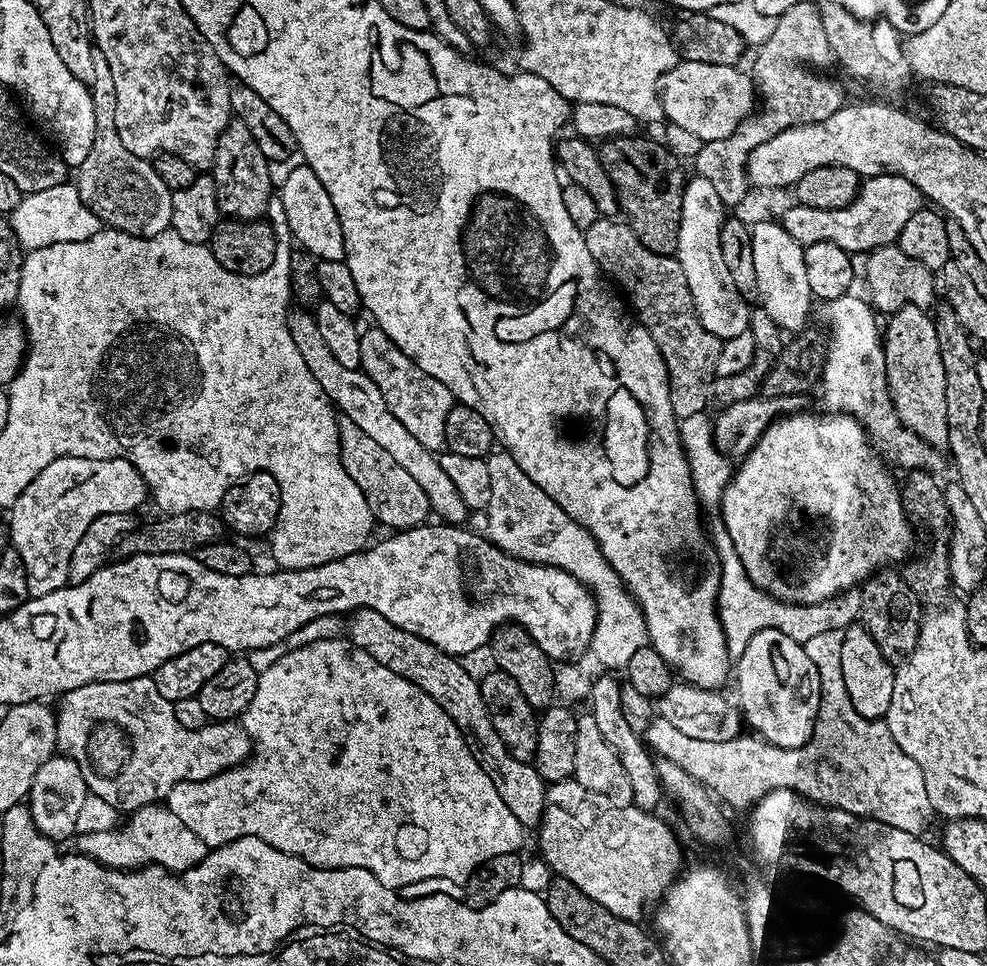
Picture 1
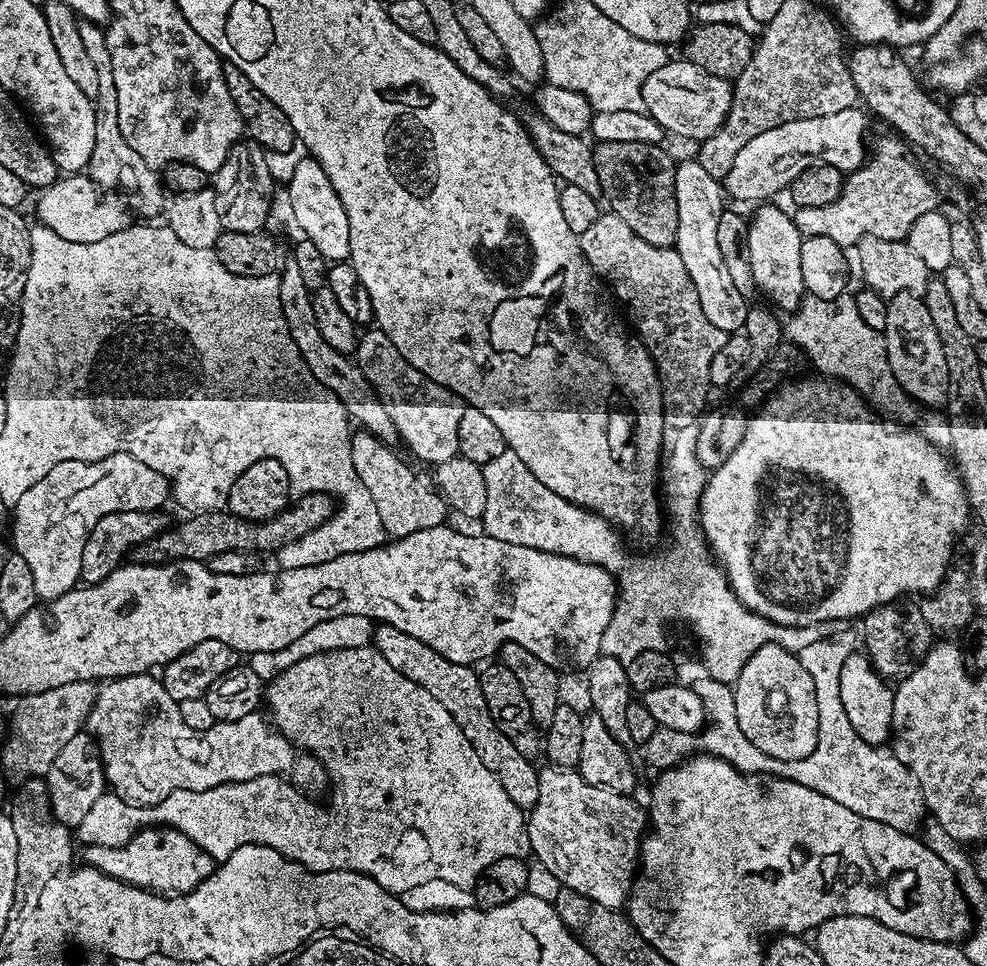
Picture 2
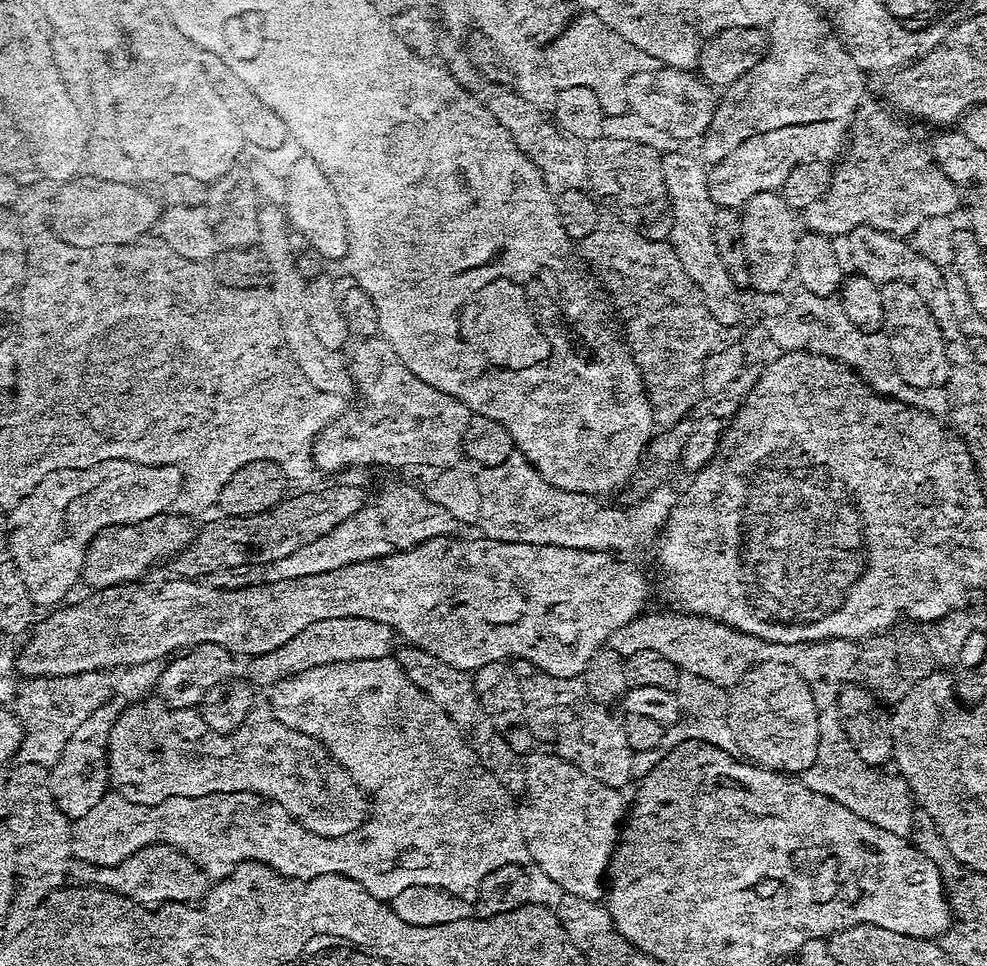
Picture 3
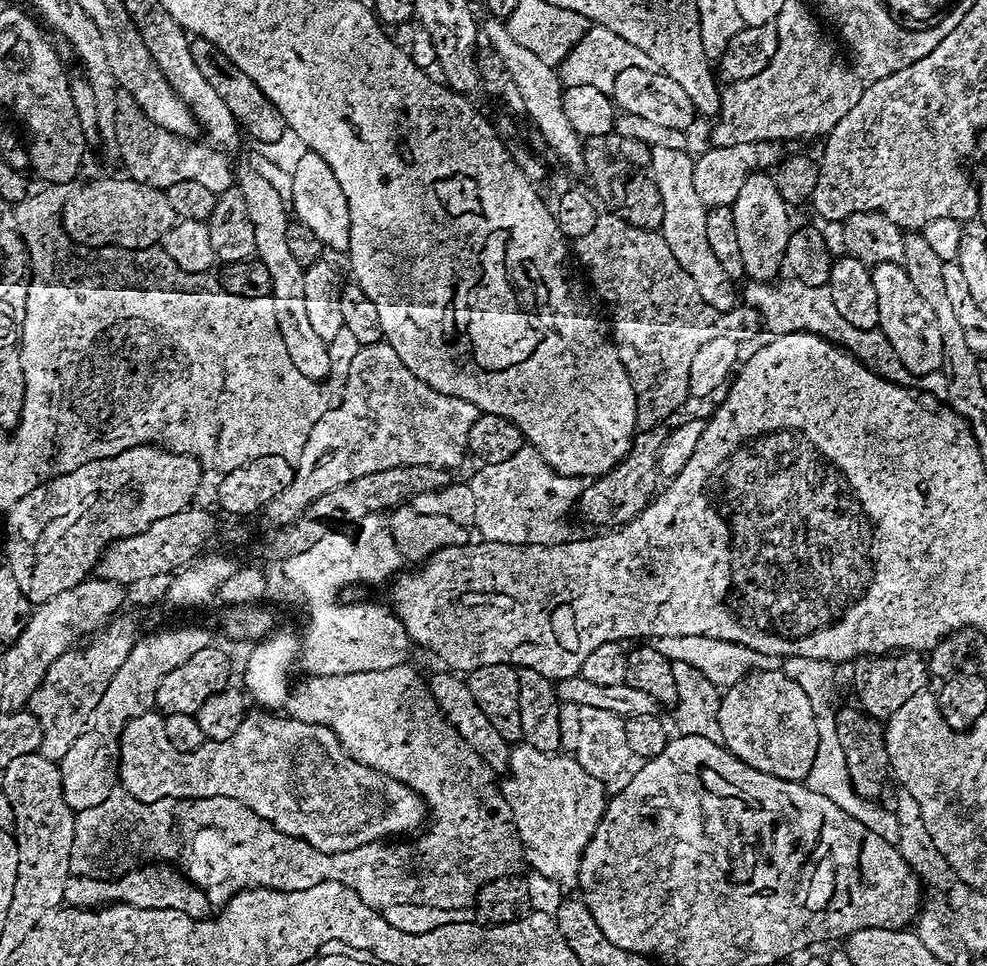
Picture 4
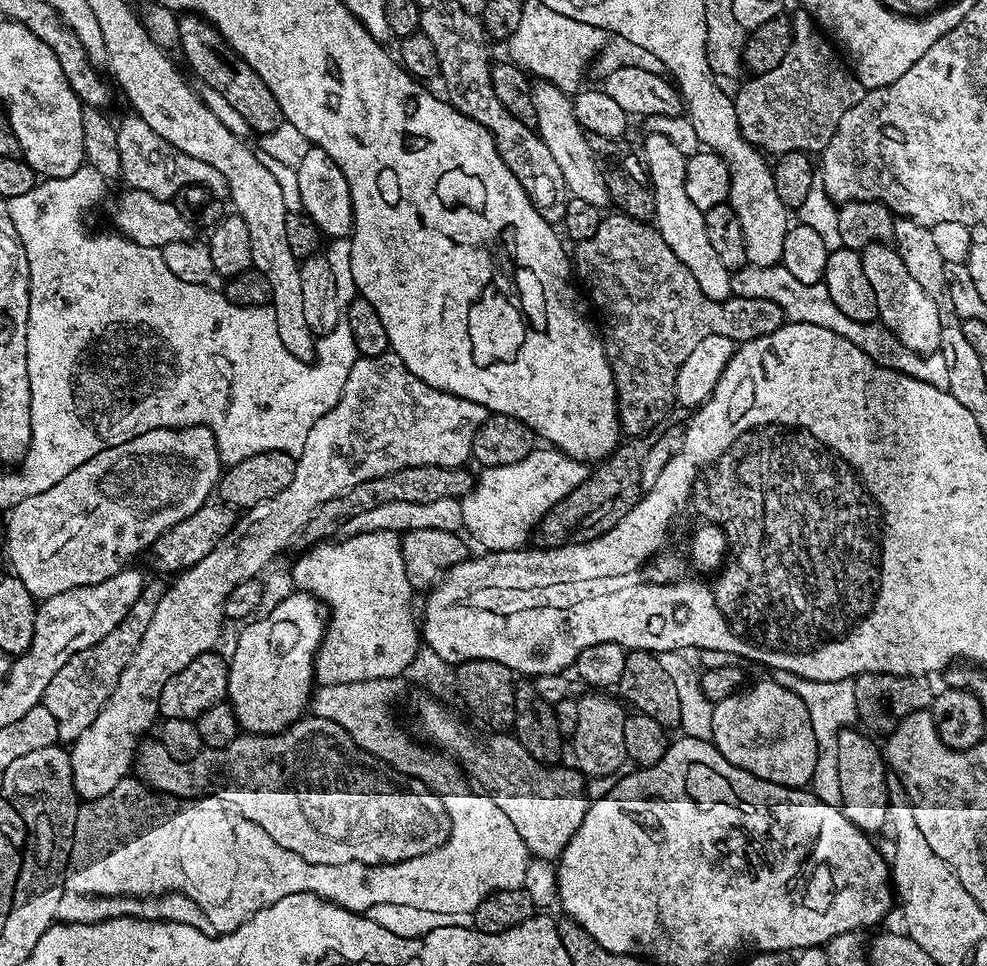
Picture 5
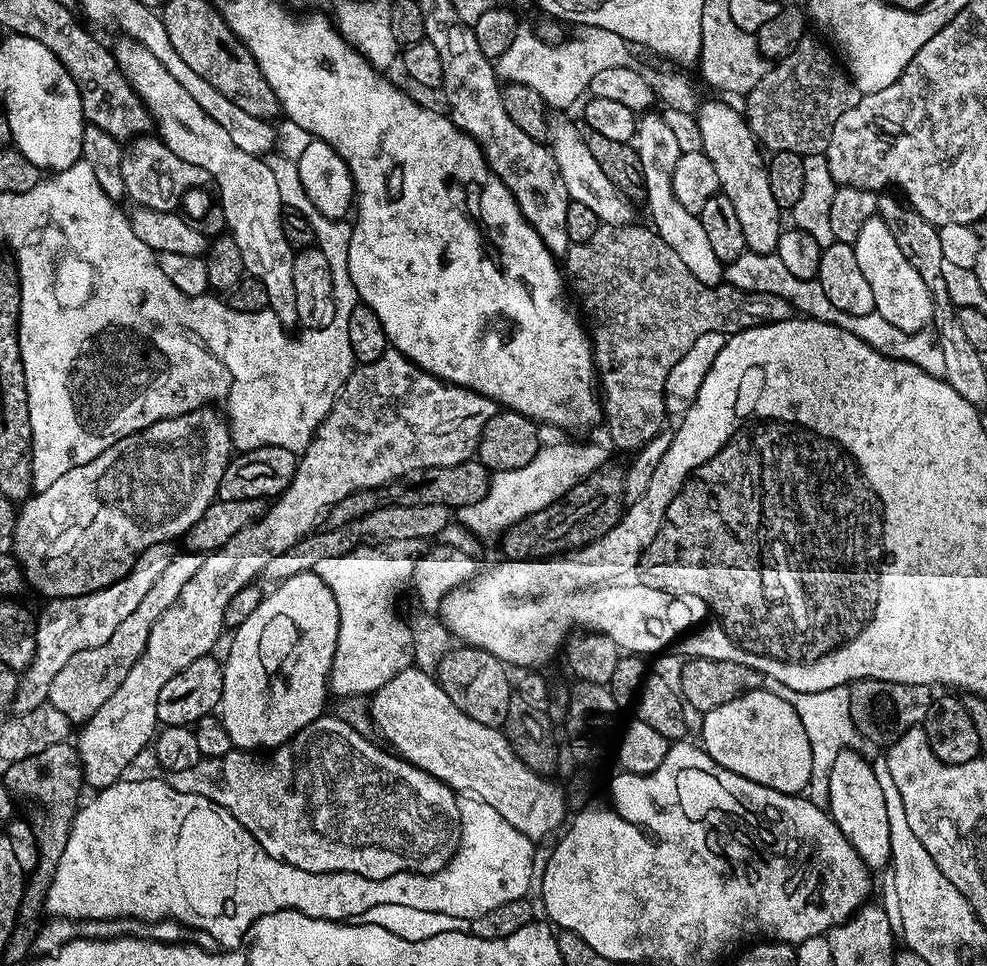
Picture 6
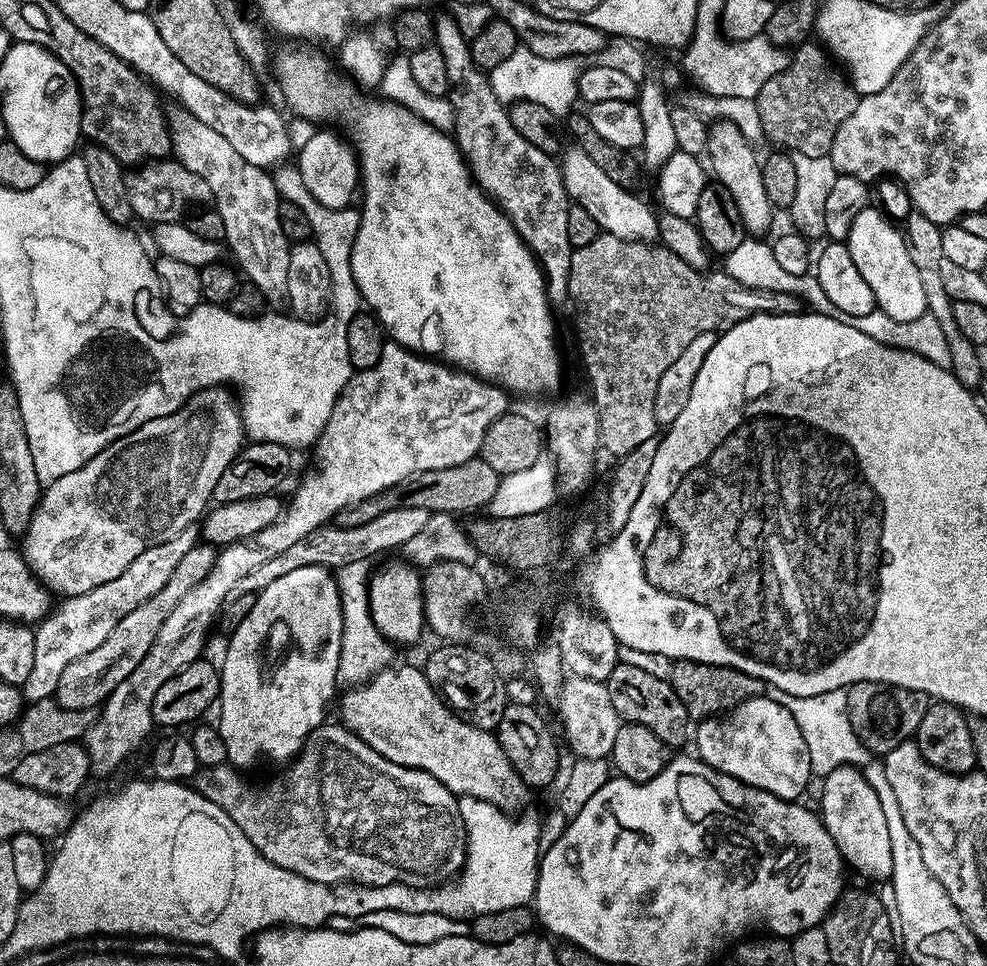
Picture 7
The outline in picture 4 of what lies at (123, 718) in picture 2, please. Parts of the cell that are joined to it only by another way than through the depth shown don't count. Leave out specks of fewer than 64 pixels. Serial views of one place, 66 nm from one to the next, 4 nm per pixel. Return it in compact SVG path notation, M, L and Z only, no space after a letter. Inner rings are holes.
M252 710L244 717L242 726L230 734L230 738L208 740L189 752L180 752L175 742L168 737L168 728L163 719L165 717L159 711L146 711L126 722L120 735L118 780L123 791L141 804L153 804L155 800L199 800L202 796L229 796L243 800L280 832L297 836L320 852L345 852L357 848L359 844L371 844L381 838L400 838L407 828L425 823L424 799L417 796L413 788L354 760L334 730L321 724L311 724L303 718L293 718L287 714L273 714L268 710Z

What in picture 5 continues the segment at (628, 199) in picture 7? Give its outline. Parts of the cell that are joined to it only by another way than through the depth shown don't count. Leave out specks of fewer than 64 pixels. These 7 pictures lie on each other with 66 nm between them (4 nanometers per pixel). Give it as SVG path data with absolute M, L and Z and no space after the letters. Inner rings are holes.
M537 79L530 91L534 100L535 130L546 142L546 150L550 150L554 162L562 169L562 178L566 178L566 186L573 197L590 202L594 207L603 209L609 203L606 182L600 176L596 159L590 150L589 133L584 132L581 117L574 107L574 100L569 93L554 86L549 80Z

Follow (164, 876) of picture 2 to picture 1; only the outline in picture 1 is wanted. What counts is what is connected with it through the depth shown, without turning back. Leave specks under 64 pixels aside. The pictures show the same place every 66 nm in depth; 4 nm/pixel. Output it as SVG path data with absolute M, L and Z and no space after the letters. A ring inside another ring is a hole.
M163 803L146 804L129 816L132 817L125 824L123 821L117 827L79 833L74 840L75 851L91 856L99 864L106 864L110 868L134 870L139 866L159 866L174 874L182 874L185 869L196 867L210 851L202 838L198 838L198 834L194 834L194 830Z

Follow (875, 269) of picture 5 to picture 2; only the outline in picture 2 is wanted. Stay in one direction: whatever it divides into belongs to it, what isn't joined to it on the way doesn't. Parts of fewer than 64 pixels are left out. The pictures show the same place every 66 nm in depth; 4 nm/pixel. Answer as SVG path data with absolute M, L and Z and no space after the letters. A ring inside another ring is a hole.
M915 291L894 294L887 301L887 305L886 324L882 335L890 370L894 370L894 378L898 378L902 390L906 390L906 394L917 404L943 405L948 395L944 377L946 354L942 350L938 330L934 330L934 318L930 318L930 310L926 310L923 299Z

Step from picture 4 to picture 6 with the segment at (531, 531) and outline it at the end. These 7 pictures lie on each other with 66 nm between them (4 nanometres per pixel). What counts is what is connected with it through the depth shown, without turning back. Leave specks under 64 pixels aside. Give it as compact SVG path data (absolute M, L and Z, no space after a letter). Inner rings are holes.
M602 444L543 445L538 454L516 470L495 472L490 477L487 493L475 504L455 509L455 521L483 541L499 539L513 524L564 498L571 488L591 472L611 461L611 447Z

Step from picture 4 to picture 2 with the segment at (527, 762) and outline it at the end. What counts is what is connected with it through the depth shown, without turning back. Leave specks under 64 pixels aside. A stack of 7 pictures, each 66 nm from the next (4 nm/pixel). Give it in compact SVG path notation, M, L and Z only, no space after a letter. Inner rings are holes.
M546 766L539 769L538 798L529 811L525 825L529 851L535 859L543 862L563 887L586 894L599 905L621 909L636 872L639 841L648 824L647 811L627 793L586 782L573 767Z

